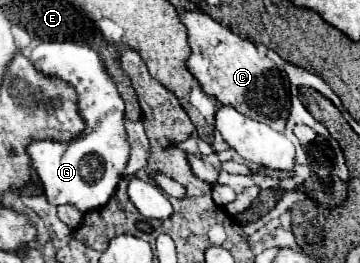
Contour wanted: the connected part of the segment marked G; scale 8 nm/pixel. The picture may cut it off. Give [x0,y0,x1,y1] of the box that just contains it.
[28,40,130,212]

